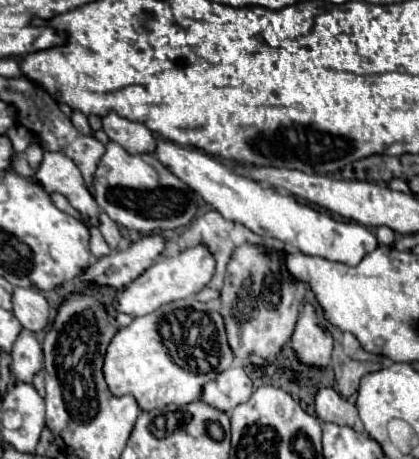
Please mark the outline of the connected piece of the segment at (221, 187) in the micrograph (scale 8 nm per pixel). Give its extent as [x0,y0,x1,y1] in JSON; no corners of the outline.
[153,139,379,265]

